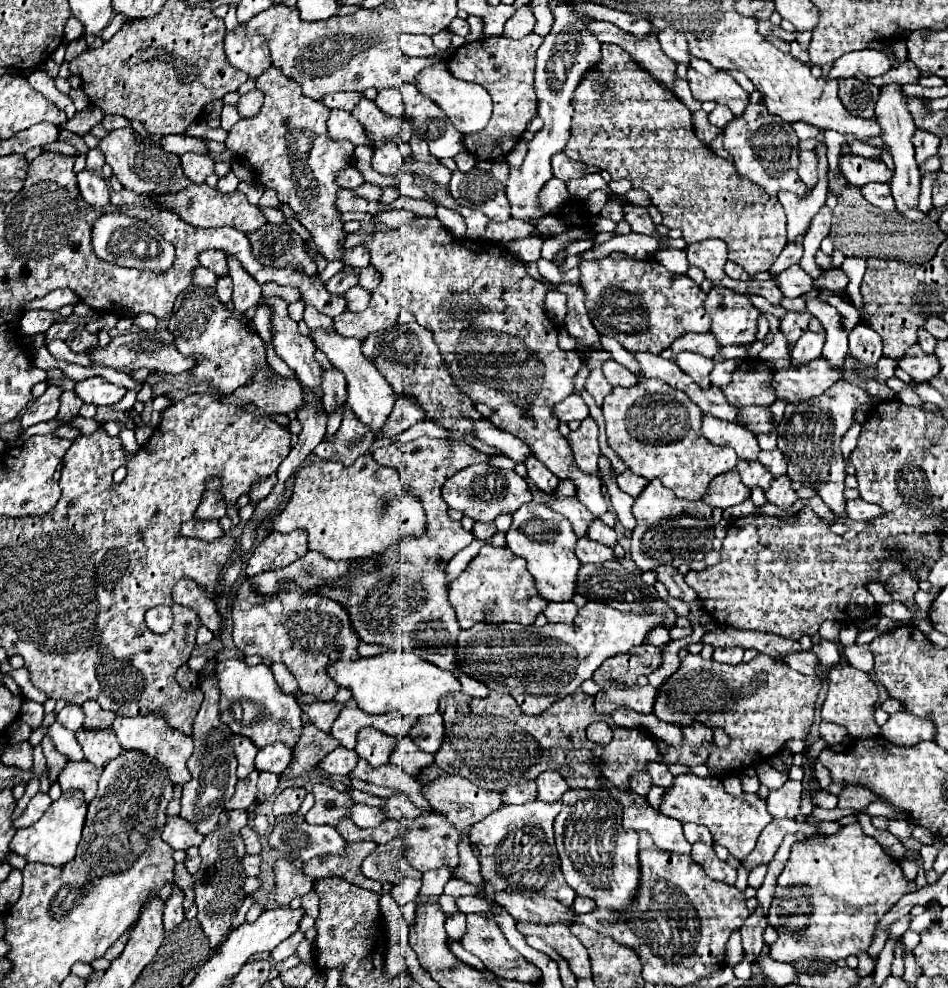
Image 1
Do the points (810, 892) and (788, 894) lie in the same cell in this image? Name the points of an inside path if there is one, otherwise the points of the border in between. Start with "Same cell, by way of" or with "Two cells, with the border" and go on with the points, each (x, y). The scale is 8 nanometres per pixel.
Same cell, by way of (799, 893)

